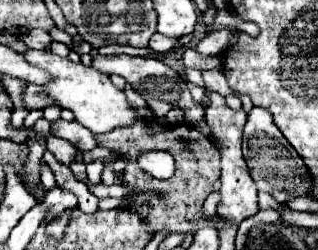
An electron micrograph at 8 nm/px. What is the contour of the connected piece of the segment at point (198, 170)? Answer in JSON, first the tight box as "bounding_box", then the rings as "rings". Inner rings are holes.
{"bounding_box":[95,118,219,234],"rings":[[[137,118],[137,124],[131,124],[129,128],[113,128],[113,132],[105,132],[101,136],[95,136],[97,144],[101,148],[117,152],[125,162],[125,172],[121,176],[121,186],[133,188],[137,192],[129,194],[129,206],[127,212],[137,212],[141,220],[145,220],[145,226],[149,232],[167,230],[171,234],[175,232],[195,232],[197,224],[201,222],[201,206],[203,200],[211,192],[211,184],[219,178],[219,152],[209,140],[209,136],[201,134],[197,128],[181,124],[181,126],[167,126],[161,132],[153,132],[151,126]],[[143,150],[167,150],[175,158],[175,174],[169,180],[157,180],[151,174],[143,172],[135,164],[135,156]]]}

